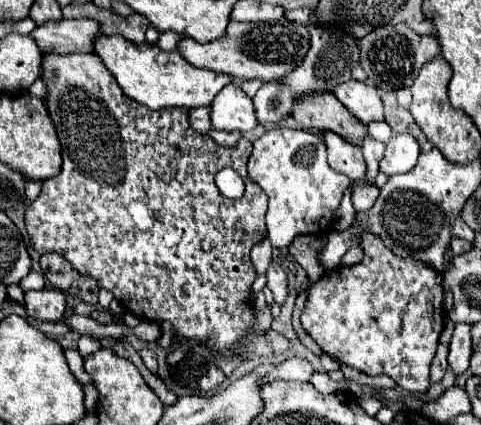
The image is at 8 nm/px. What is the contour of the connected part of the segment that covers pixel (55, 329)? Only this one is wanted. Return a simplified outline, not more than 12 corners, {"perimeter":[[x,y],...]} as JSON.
{"perimeter":[[29,316],[28,323],[48,337],[65,335],[65,324],[53,324]]}

